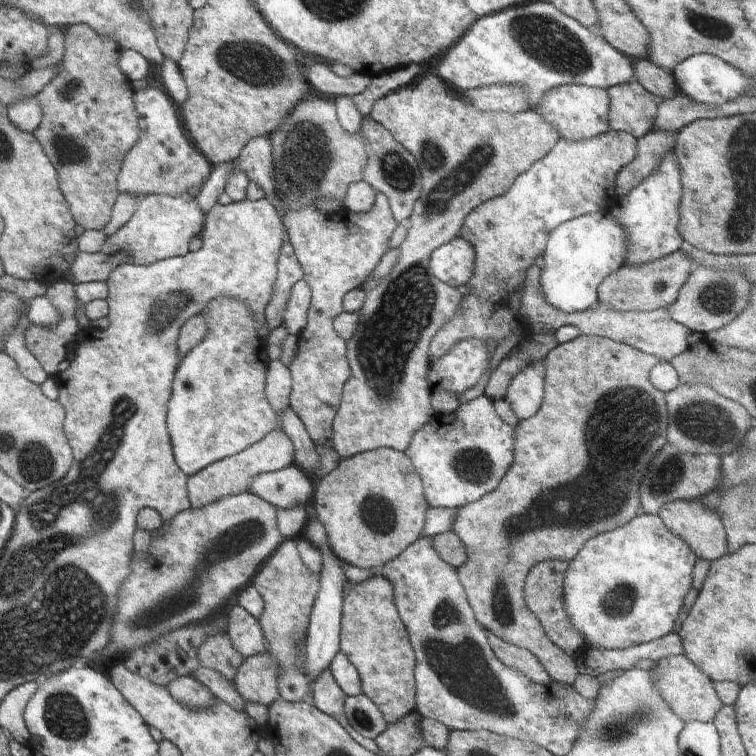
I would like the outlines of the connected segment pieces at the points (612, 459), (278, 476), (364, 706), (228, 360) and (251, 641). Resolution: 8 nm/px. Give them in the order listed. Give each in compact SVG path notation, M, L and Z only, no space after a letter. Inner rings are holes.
M580 335L574 340L556 345L544 360L545 385L543 404L540 405L540 410L533 417L519 420L515 426L514 462L502 477L500 484L492 492L485 494L476 502L460 507L453 522L452 532L458 535L458 538L467 548L467 561L457 568L458 578L464 587L476 620L484 630L494 633L504 642L530 651L543 664L550 680L557 683L576 685L579 672L575 661L584 654L586 648L584 640L564 612L563 582L569 560L580 552L587 540L596 535L623 527L640 515L658 515L660 509L670 501L696 500L696 498L721 485L723 481L721 478L721 458L718 455L683 453L667 442L669 414L665 393L654 388L649 379L652 367L660 361L659 358L646 354L626 343L619 343L611 338L596 335Z
M296 464L273 473L259 474L250 482L249 492L277 509L302 507L305 510L315 491L314 481Z
M364 693L346 697L344 710L348 724L364 738L375 738L386 730L387 720L378 707Z
M220 295L218 298L213 298L206 308L201 312L205 318L207 326L207 333L204 338L181 358L177 371L175 372L174 380L171 384L171 397L167 404L167 429L173 448L173 455L176 459L176 464L180 467L180 470L186 474L187 477L200 473L203 468L210 466L213 462L222 460L226 456L232 456L243 451L245 448L256 444L260 439L263 439L269 432L274 431L277 428L276 413L272 410L270 403L267 400L265 393L267 364L269 361L266 355L267 343L258 335L258 328L256 320L254 319L254 313L251 308L245 305L240 299L235 297L226 297Z
M240 605L234 606L227 616L229 623L225 632L238 654L247 659L267 650L267 642L257 618Z

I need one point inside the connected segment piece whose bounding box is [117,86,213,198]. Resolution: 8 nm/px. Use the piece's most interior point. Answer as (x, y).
(163, 161)

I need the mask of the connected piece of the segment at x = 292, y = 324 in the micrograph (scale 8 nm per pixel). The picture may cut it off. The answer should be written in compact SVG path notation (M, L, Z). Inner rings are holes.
M302 279L292 286L288 302L285 302L281 326L288 330L288 334L294 335L296 338L307 325L307 312L311 305L311 296L310 286Z

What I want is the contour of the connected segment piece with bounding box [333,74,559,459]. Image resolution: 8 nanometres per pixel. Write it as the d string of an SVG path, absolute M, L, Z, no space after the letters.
M434 74L426 75L418 84L410 83L408 86L400 87L398 90L379 98L371 108L370 116L372 120L379 122L385 129L388 129L390 134L414 155L421 172L422 190L418 200L414 203L412 214L410 218L408 218L407 237L399 246L399 259L397 260L396 266L393 266L388 276L380 279L374 288L365 293L363 307L360 310L361 317L358 326L354 331L353 337L346 341L346 356L349 362L351 375L344 383L338 412L333 418L333 449L342 459L347 459L380 447L390 447L404 453L410 444L412 434L414 434L416 430L421 429L424 424L430 422L430 419L435 416L436 413L430 404L430 398L432 398L433 394L431 393L431 386L428 380L430 341L434 334L438 332L439 327L454 316L463 296L458 292L456 287L448 286L448 284L442 282L431 273L429 267L431 252L436 250L440 245L445 245L452 239L458 237L460 229L462 228L462 223L469 212L472 212L482 203L486 203L487 200L503 195L512 186L517 176L527 171L535 162L542 160L559 141L559 134L557 131L555 131L549 123L544 122L544 119L538 113L534 112L534 110L528 109L523 113L514 114L498 111L481 111L474 105L461 101L459 97L456 96L456 91L452 86L447 85L440 77Z

